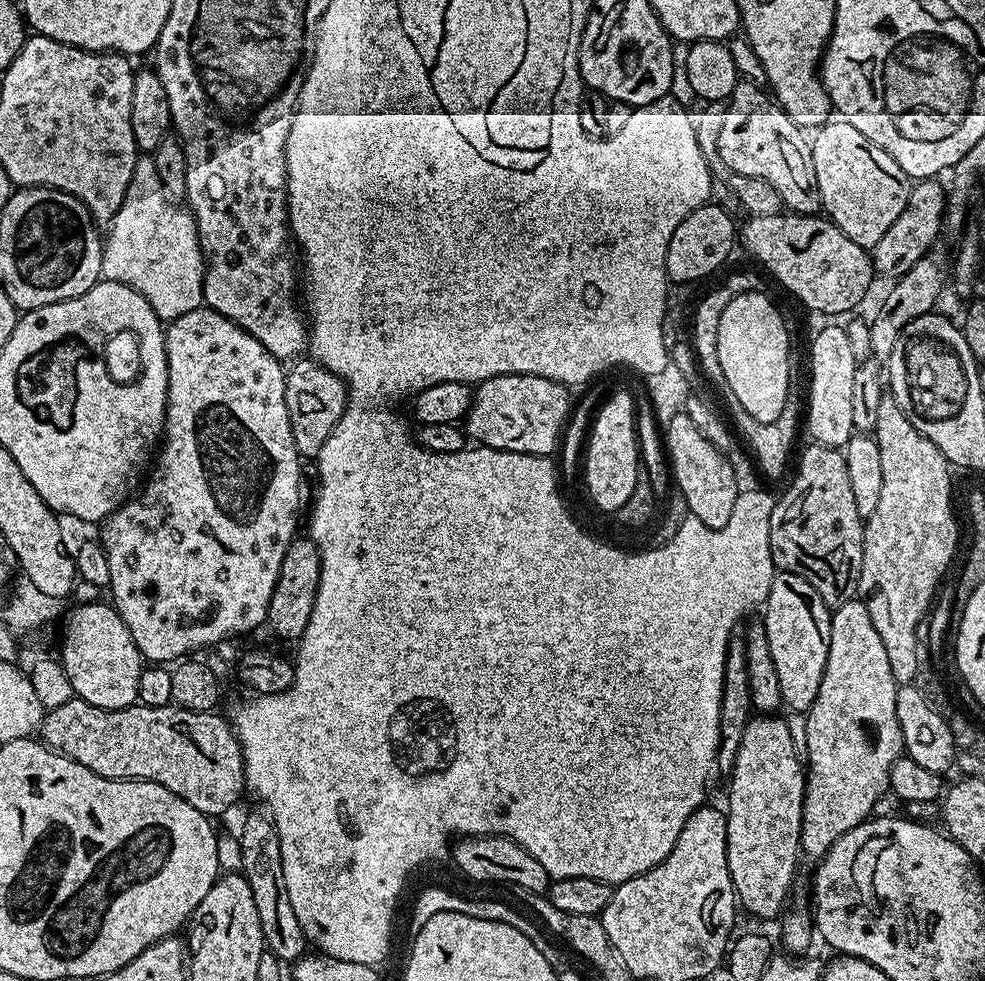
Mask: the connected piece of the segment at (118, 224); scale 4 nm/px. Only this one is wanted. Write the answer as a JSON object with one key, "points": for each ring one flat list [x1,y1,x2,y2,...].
{"points":[[144,154,137,159,130,186,126,190,126,198,122,198,118,214,114,214,112,223,107,225,106,239,102,247,104,257,100,271,103,279,122,282,138,290,138,294,142,294,142,298,150,302,154,314,160,321,171,322,174,318,204,304,204,251,200,249,196,217,187,207,170,200,165,194,151,155]]}

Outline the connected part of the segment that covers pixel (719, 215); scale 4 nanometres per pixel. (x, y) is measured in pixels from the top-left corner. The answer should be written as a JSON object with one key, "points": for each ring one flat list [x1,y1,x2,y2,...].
{"points":[[716,202,703,204,698,210,693,212,683,220,674,230,674,238,670,238,670,246,666,254,666,270,668,279,672,284,691,284,695,285,696,280,704,280,711,272,716,272,728,260,728,255,732,252,732,243,738,240,738,224,732,221,732,216,724,208,719,208]]}

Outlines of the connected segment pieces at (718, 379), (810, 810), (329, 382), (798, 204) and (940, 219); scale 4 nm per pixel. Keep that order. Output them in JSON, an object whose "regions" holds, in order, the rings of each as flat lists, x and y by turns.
{"regions":[[[713,287,708,290,704,297,697,299,694,304,694,311,690,317,690,344,696,347,696,356,700,359,700,368,704,371,704,376,713,384,714,387,720,388,720,396,723,407,726,409,728,415,732,415,731,423,744,431,746,439,752,443,752,448,756,451,756,460,760,463,760,468,769,476,770,479,776,480,788,468,788,459,792,456,792,447,796,444,796,431,801,431,802,428,802,384,788,384,788,401,782,410,782,414,773,424,763,424,754,418,750,418,750,414,746,414,746,410,742,410,742,402,739,404,732,404,734,399,734,390,730,390,730,386,726,382,726,374,722,374,722,362,718,362,718,322,722,322,722,310,726,310,726,306,730,306,733,296,728,292,720,292,717,288]],[[857,598,835,608,830,622,830,654,822,674,822,686,818,686,818,698,814,698,806,713,808,721,804,724,804,736,802,732,802,744,806,749,806,783,800,847,805,857,824,856,838,837,869,819,875,802,889,791,888,776,894,762,901,759,904,752,896,713,897,687,894,674,890,674,886,646,882,646,882,638,878,638,878,630,874,630,874,622,870,622,867,603]],[[300,358,285,371,284,389,296,451,304,458,319,457,322,446,326,446,326,438,330,438,334,426,338,426,342,414,348,407,347,384,315,360]],[[737,79,734,90,726,101,726,118,722,118,722,130,718,133,718,154,722,154,722,162,726,162,730,172,770,182,770,186,778,190,781,205,789,213,811,216,821,211,818,182,814,178,812,146,805,129,795,124,763,87,750,80]],[[939,179,921,180,913,183,912,192,906,202,906,210,894,218,894,226,882,234,882,239,878,241,872,249,872,267,877,277,885,276,888,282,895,282,904,276,918,262,933,251,936,235,940,228,946,224,946,188,940,185]]]}

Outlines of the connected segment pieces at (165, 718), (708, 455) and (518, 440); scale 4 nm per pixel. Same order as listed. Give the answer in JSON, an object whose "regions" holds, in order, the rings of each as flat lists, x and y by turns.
{"regions":[[[75,698,63,703,62,706,56,706,54,709,45,711,44,720,39,726,38,736,53,752,57,752,60,756,65,756,82,766,86,766,86,770,90,770,102,778,110,778,111,780,149,780,155,784,161,784,166,786,166,790,178,794,178,798,190,802,190,806,194,806,194,810,198,810,202,815,209,818,217,818,216,816,222,815,223,812,230,811,239,802,240,795,245,795,246,792,244,787,244,755,240,749,240,743,231,723,225,717,223,720,218,713,219,711,216,710,195,712,194,710,186,710,173,703,166,706,146,706,137,702,128,708,99,708,90,702]],[[683,414,670,419,663,431,664,440,668,443,668,456,672,459,675,487,685,496,691,515,697,516,711,528,726,526,726,522,730,522,730,514,734,514,734,502,738,495,736,472,731,462,724,457,727,455,714,447,700,433,698,426,694,426,694,422,690,422,690,418]],[[502,374,501,376,495,376,489,380,481,380,479,384,475,385,472,393,472,405,468,411,467,416,462,421,462,427,469,439,469,441,475,442,476,440,481,449,491,450,494,452,517,452,518,454,530,454,537,458,548,458,561,447,562,433,565,431,565,427,569,421,570,413,574,408,574,400,568,397,568,392,563,383,559,380,551,380,550,378,542,378,541,376,523,376,522,374]]]}

